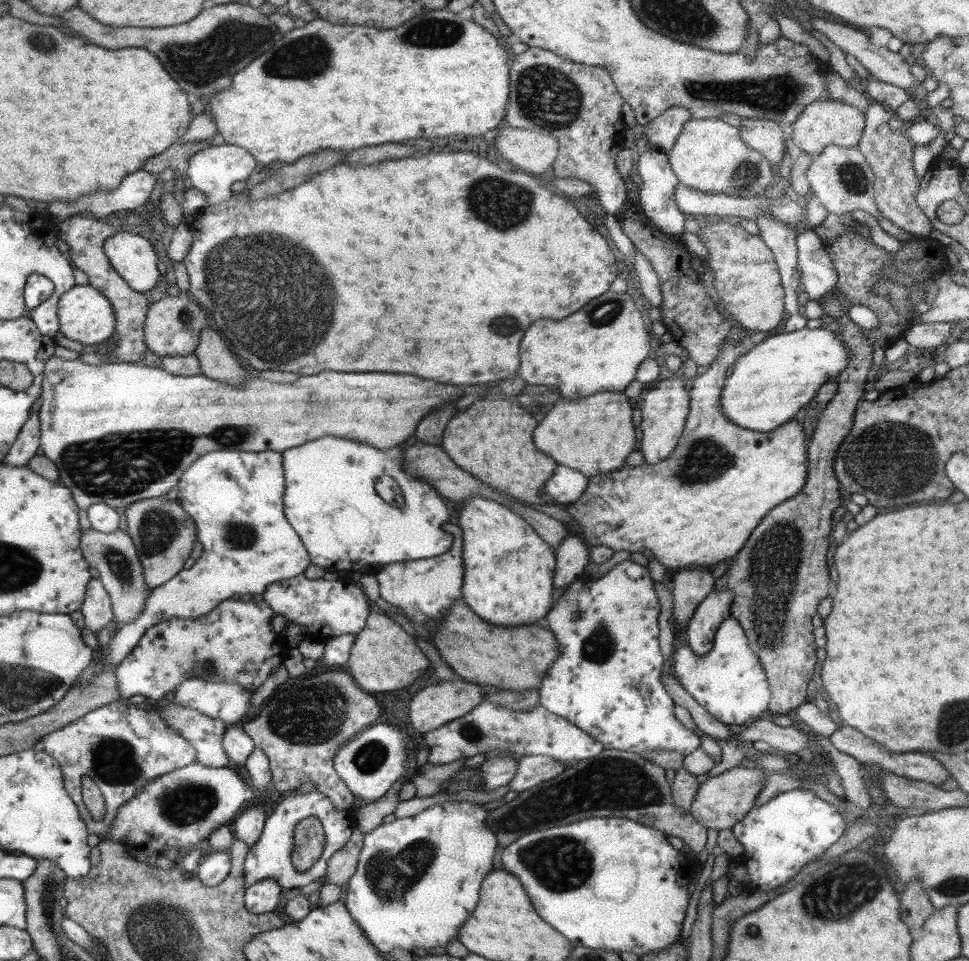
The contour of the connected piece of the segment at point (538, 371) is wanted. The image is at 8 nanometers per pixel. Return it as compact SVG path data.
M612 290L598 296L582 310L570 314L568 318L554 322L554 320L538 320L536 324L526 330L526 336L520 342L520 378L528 384L542 384L542 386L556 386L564 398L586 398L596 392L624 392L626 386L636 378L636 371L640 363L653 355L650 351L649 330L646 330L646 320L634 304L635 300L626 294L614 294Z

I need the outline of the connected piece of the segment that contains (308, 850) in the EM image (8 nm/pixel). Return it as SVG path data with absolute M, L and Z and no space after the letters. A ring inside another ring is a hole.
M314 816L295 825L291 861L296 870L308 870L320 858L326 840L323 827Z

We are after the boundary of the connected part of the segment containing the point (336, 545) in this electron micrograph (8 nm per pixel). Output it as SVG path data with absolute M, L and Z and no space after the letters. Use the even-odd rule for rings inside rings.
M324 436L310 444L287 448L281 453L285 478L284 514L304 543L312 564L328 572L361 570L363 573L374 573L385 564L426 559L444 554L451 548L452 536L440 527L443 522L449 522L448 506L431 484L405 471L400 446L392 450L376 450L366 444ZM383 474L391 476L399 484L405 498L403 506L386 504L376 494L374 484Z

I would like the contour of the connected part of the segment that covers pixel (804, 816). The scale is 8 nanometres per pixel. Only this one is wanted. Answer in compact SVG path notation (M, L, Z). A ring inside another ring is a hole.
M806 789L789 790L766 801L766 804L752 808L752 811L731 828L736 840L742 844L744 851L735 862L746 866L748 883L754 884L758 891L771 892L779 886L790 883L796 875L811 862L823 854L844 834L847 821L854 820L854 806L848 806L850 814L840 816L838 810L823 798Z

